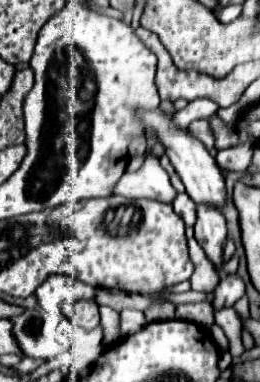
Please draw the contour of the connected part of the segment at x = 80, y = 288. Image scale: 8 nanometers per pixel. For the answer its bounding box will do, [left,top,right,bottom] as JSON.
[37,276,95,310]

